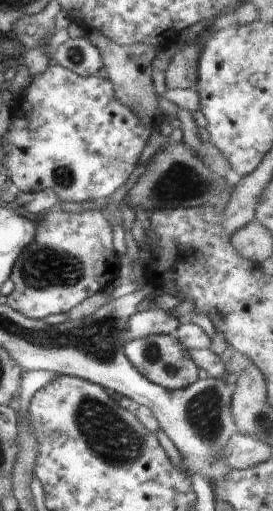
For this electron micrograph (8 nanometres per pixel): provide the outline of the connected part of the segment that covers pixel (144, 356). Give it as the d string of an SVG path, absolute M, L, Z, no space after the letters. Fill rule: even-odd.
M152 334L147 338L126 340L124 352L139 374L164 389L184 389L198 381L199 369L197 365L191 360L191 356L187 356L187 349L174 335Z

